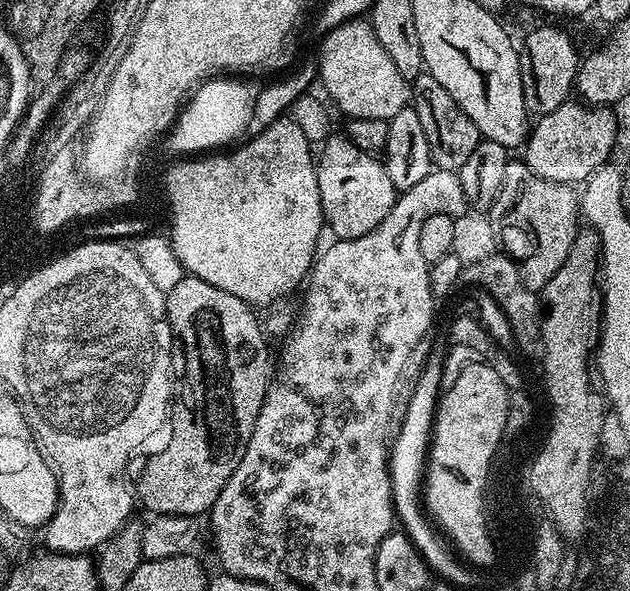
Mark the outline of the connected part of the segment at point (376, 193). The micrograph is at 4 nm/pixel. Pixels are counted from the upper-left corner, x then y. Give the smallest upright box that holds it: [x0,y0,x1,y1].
[316,134,399,239]

